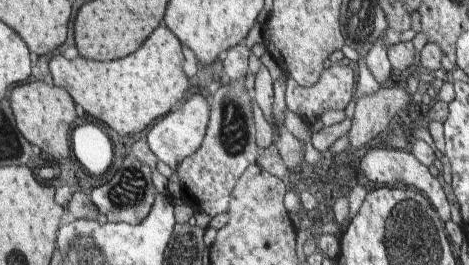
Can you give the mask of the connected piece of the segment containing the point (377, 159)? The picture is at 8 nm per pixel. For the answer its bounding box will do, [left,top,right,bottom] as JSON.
[358,146,451,222]

